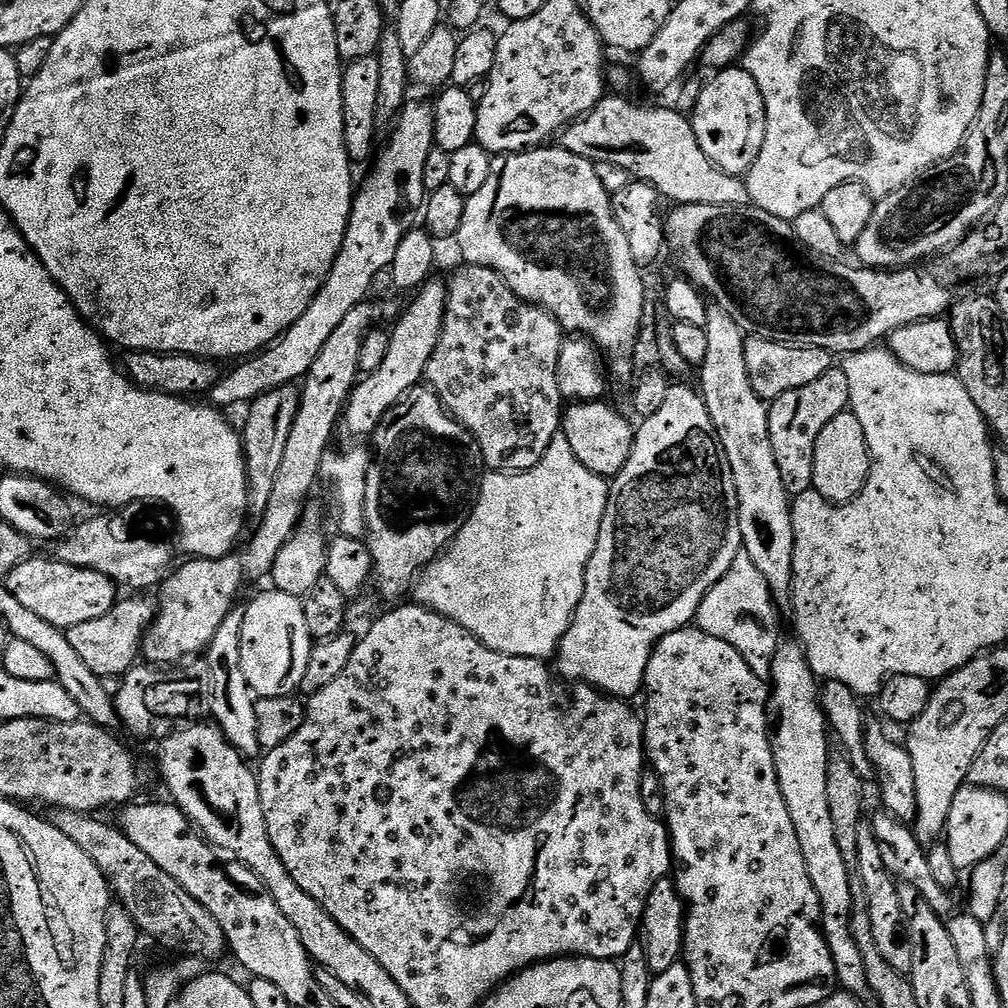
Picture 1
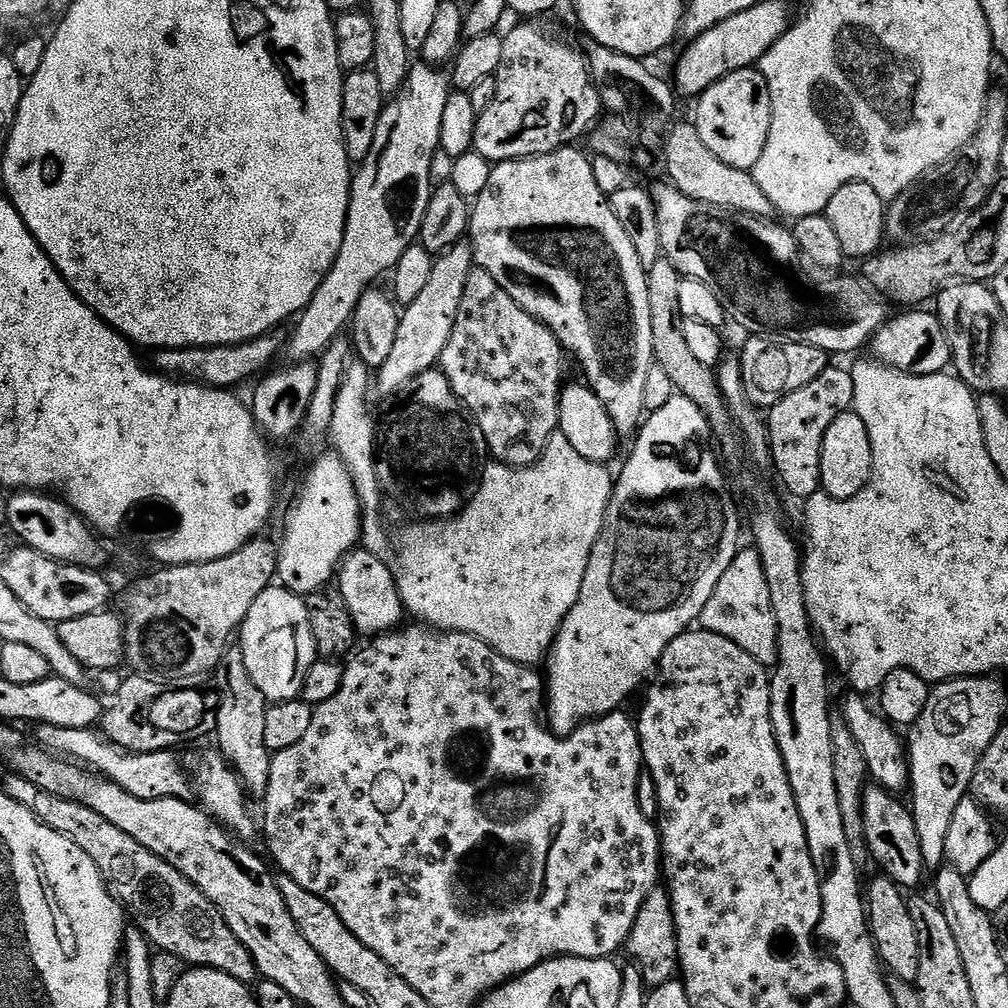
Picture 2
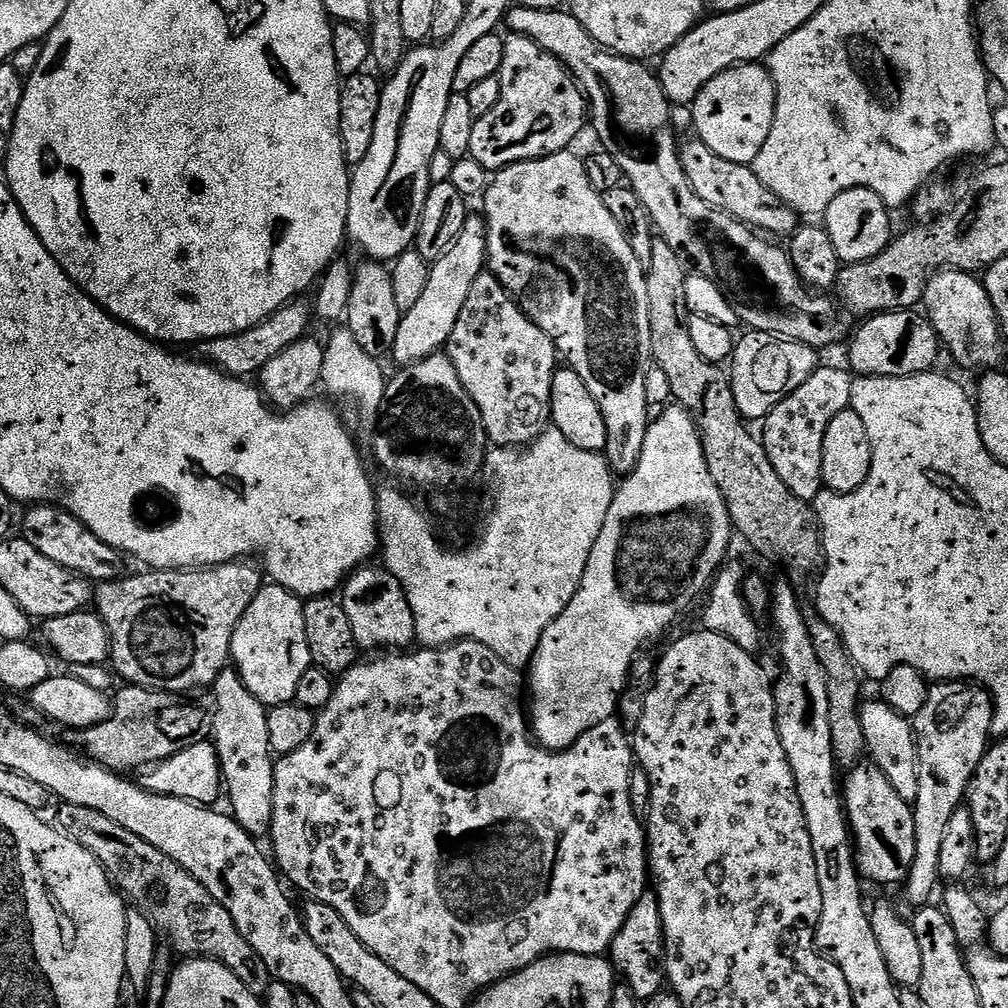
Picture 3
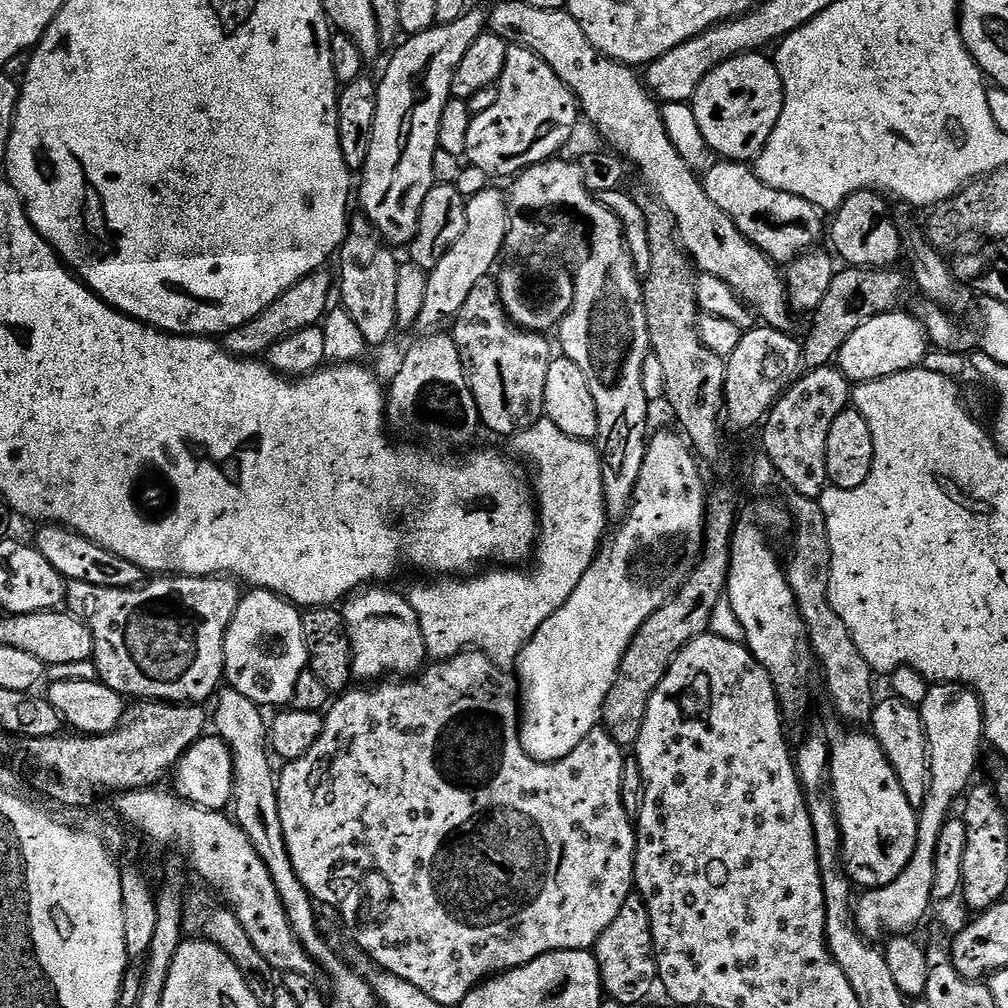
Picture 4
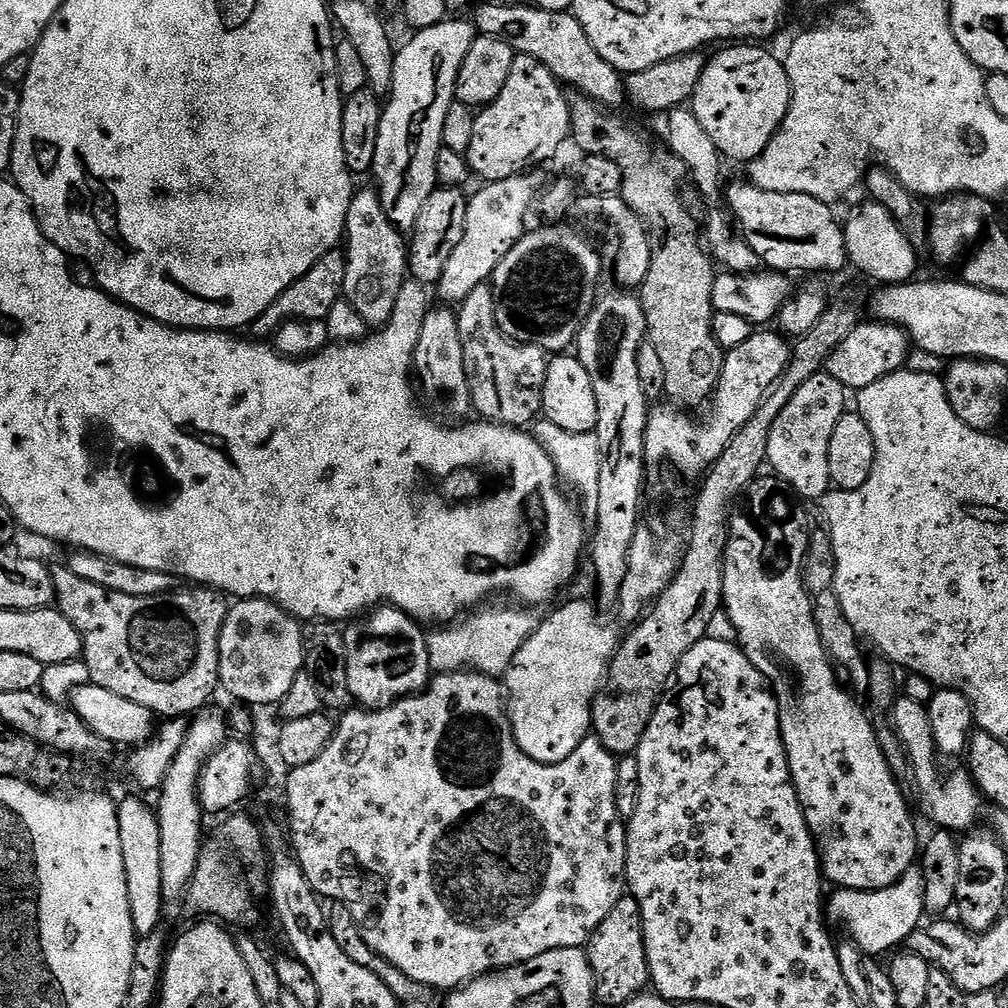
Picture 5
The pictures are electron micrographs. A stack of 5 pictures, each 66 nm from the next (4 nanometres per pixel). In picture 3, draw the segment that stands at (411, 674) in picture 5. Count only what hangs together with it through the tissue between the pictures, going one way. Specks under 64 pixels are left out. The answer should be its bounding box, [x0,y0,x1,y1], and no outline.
[342,566,416,650]

